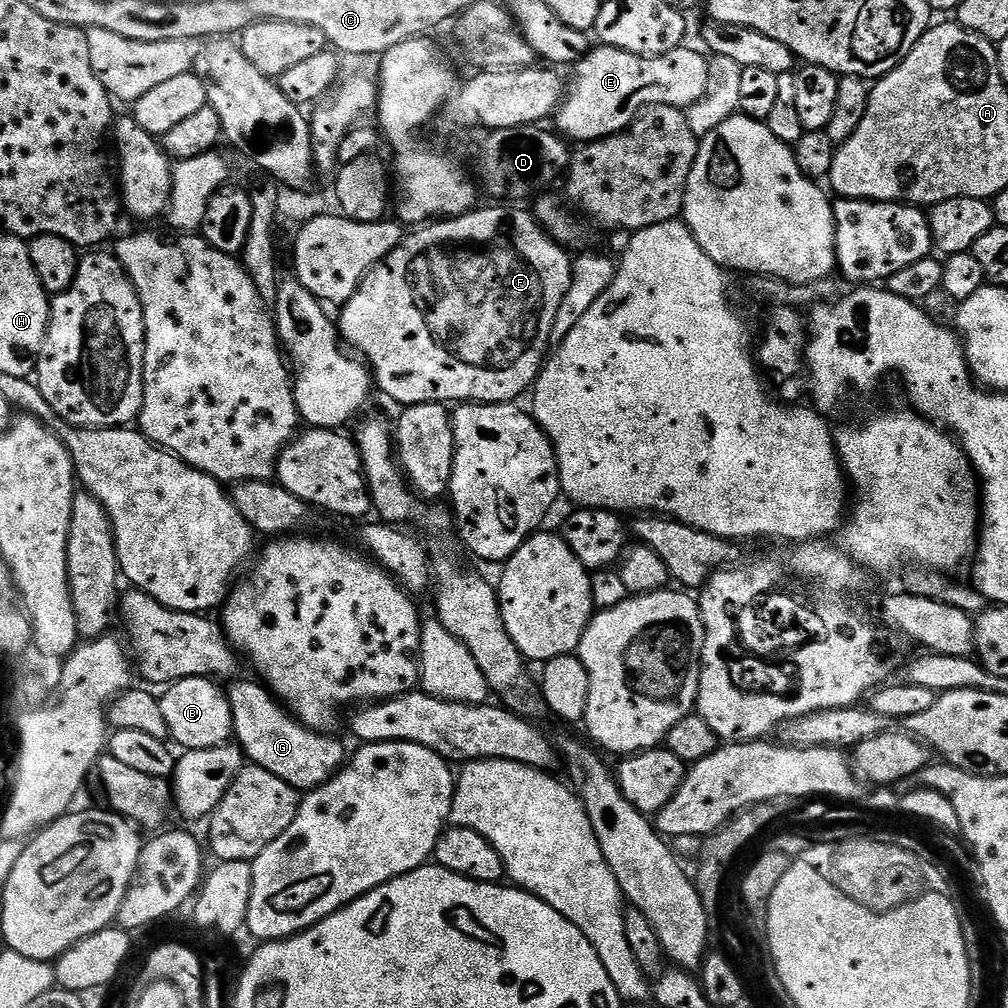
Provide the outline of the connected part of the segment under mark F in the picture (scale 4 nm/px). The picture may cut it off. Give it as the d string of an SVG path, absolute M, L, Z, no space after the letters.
M483 206L477 207L475 210L465 212L463 216L453 216L451 218L440 218L435 222L429 222L423 226L417 227L415 230L401 239L400 244L390 253L390 255L381 260L367 276L364 277L364 281L360 283L360 286L355 294L350 297L347 302L339 309L340 320L338 316L338 331L340 333L340 339L349 349L355 350L366 361L367 367L370 369L372 379L375 387L380 388L393 400L394 403L400 404L399 406L407 406L410 404L443 404L445 406L451 405L451 400L455 402L463 402L465 404L511 404L519 401L519 396L529 391L535 385L536 379L540 377L540 370L546 363L546 357L550 352L550 345L552 344L552 327L554 326L554 318L558 318L558 306L562 306L562 298L566 298L566 294L570 290L570 282L572 281L572 261L573 257L568 256L569 249L565 245L561 244L559 240L552 239L551 236L545 232L544 227L540 225L540 221L536 219L535 215L531 211L528 212L527 207L524 206L504 206L508 208L483 208Z

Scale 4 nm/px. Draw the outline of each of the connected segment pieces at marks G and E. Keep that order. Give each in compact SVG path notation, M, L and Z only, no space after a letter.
M233 679L226 691L232 711L235 743L239 744L240 751L255 767L270 770L274 778L282 778L282 782L301 794L322 786L344 767L346 751L335 740L335 735L305 728L295 716L281 707L275 695L263 683L244 679Z
M609 44L589 47L588 53L571 65L572 80L570 76L564 101L556 110L555 131L565 140L583 146L626 131L648 108L674 106L687 110L694 107L708 92L712 69L703 51L695 52L688 47L681 46L661 56L630 54Z

